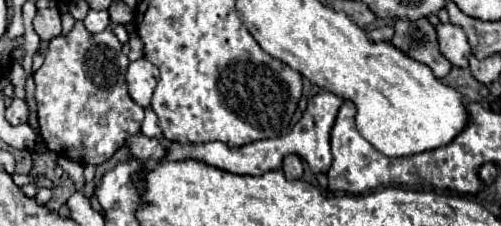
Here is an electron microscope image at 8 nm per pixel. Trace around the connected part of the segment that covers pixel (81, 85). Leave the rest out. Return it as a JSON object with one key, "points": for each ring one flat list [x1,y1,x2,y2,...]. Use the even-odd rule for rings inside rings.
{"points":[[78,20,68,34,50,40,42,68,34,74,42,138,48,150,84,164,102,164,128,136,140,130,144,108,128,94,128,58,110,30,90,34]]}

